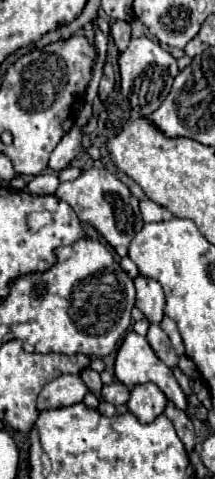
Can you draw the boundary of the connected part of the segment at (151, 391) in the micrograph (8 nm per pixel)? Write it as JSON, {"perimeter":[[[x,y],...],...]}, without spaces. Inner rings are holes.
{"perimeter":[[[144,383],[144,385],[136,385],[130,391],[130,399],[126,405],[128,411],[138,417],[140,423],[150,423],[158,415],[162,415],[166,407],[166,397],[154,383]]]}

